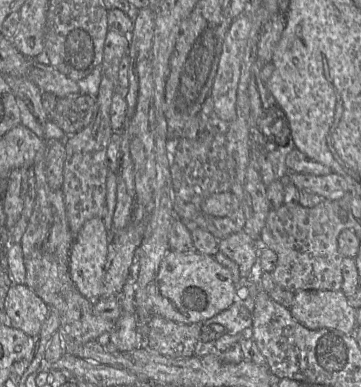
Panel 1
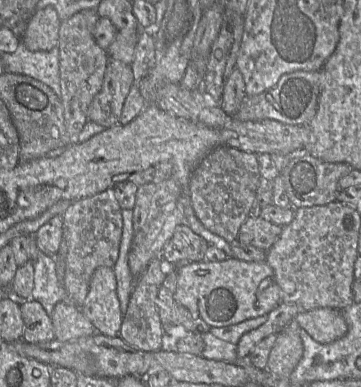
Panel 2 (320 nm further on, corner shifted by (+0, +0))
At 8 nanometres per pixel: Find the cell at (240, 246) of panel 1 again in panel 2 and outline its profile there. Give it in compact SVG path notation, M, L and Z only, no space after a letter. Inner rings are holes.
M249 215L241 225L238 241L268 251L280 238L283 227L273 224L260 216Z

